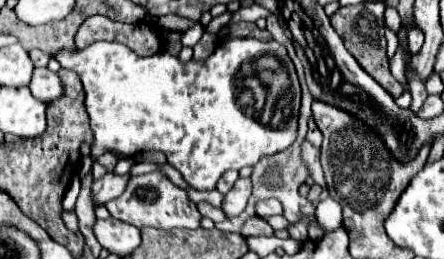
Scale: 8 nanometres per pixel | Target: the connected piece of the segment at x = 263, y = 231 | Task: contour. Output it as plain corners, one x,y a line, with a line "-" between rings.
255,215
255,217
247,219
247,223
241,229
241,235
243,237
251,237
251,235
267,235
267,237
271,237
273,229
269,227
269,223
265,219
261,219
261,217

